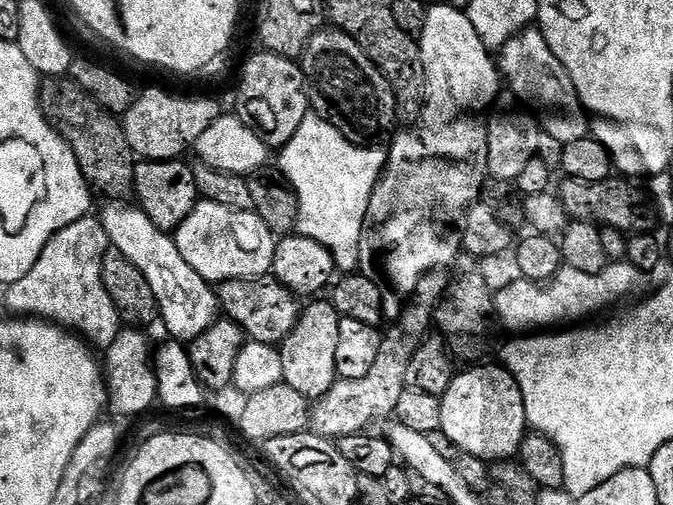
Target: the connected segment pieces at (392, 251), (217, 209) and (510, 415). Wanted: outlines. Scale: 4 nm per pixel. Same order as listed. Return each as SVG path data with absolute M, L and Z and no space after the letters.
M451 2L433 3L418 39L424 63L424 109L416 124L400 130L404 132L397 131L391 137L392 145L387 145L386 163L380 180L370 194L360 239L359 271L391 293L384 298L384 315L388 318L399 317L401 313L402 300L400 302L396 296L411 297L421 278L433 269L443 269L443 264L461 255L461 241L448 237L448 228L444 223L448 216L455 212L463 213L479 201L480 187L484 185L488 167L486 117L493 107L491 104L496 91L502 88L497 61L482 38L478 38L478 30L474 30L474 22L470 22L465 9L456 8Z
M201 199L176 226L174 239L182 258L209 282L252 280L272 271L277 237L258 213L246 208L220 206Z
M503 363L479 364L468 366L465 372L457 371L453 375L450 386L440 397L440 426L453 445L464 450L463 453L481 458L508 458L511 457L508 455L515 455L519 451L520 443L523 442L526 429L529 427L522 390Z

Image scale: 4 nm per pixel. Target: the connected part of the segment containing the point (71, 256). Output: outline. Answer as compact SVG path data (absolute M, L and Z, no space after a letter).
M89 214L70 222L61 232L56 232L49 238L38 262L34 262L34 266L30 266L30 272L22 278L18 278L18 282L7 285L5 292L8 293L4 296L4 304L12 311L9 313L51 320L69 330L75 330L81 337L91 341L93 345L111 344L112 339L122 330L122 317L120 311L114 306L114 298L110 298L110 294L102 282L102 258L108 252L109 247L104 225L95 215Z

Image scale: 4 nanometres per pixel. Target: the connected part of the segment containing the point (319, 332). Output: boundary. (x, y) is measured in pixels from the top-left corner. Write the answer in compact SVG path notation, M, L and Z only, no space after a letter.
M313 299L303 305L295 326L279 345L284 371L283 383L294 386L298 394L319 398L329 386L336 383L338 377L334 362L334 346L338 344L338 326L341 319L334 310L331 299Z

